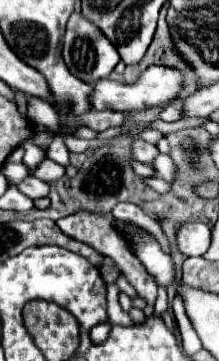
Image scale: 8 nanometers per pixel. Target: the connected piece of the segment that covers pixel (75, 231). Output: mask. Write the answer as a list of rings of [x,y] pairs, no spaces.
[[[76,213],[70,217],[62,217],[60,221],[56,221],[56,225],[60,227],[62,233],[66,233],[68,237],[90,245],[92,249],[96,249],[100,255],[108,257],[114,261],[114,265],[120,269],[120,273],[130,281],[130,285],[136,289],[138,297],[142,297],[148,305],[156,303],[156,283],[152,281],[152,277],[148,277],[148,273],[144,273],[144,265],[140,265],[140,261],[134,257],[134,253],[128,249],[128,243],[124,243],[124,237],[114,229],[114,215],[92,215],[92,213]]]

